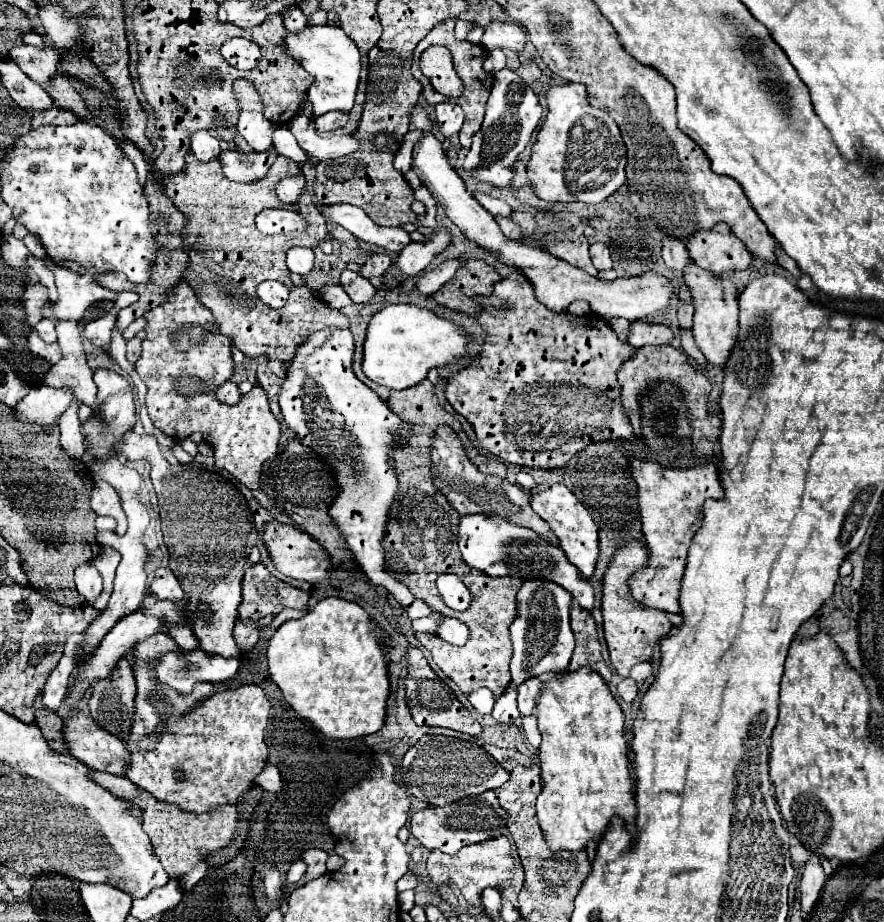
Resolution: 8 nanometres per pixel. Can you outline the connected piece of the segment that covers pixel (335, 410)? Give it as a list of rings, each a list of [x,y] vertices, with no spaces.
[[[327,328],[327,330],[315,332],[297,350],[295,360],[287,368],[287,378],[279,392],[279,406],[287,426],[297,434],[297,440],[303,442],[303,446],[311,448],[317,456],[321,456],[327,466],[331,466],[333,478],[337,482],[337,496],[329,506],[329,514],[333,518],[333,524],[339,528],[343,540],[347,542],[349,550],[357,558],[359,566],[365,570],[365,574],[371,578],[373,584],[385,586],[389,594],[395,596],[405,606],[409,618],[421,618],[431,612],[429,606],[423,600],[417,600],[415,596],[411,596],[409,588],[401,584],[389,570],[385,570],[385,552],[381,546],[381,540],[385,536],[387,522],[389,522],[389,510],[397,498],[397,488],[399,488],[395,468],[389,464],[389,460],[393,452],[413,436],[413,424],[403,422],[377,392],[373,392],[355,376],[351,368],[353,354],[355,354],[355,344],[347,328],[345,330]]]

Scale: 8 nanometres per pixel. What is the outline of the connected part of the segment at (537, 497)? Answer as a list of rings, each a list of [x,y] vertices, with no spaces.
[[[553,484],[551,488],[531,496],[531,508],[551,526],[569,562],[577,566],[585,578],[591,578],[599,556],[599,526],[585,510],[585,506],[577,500],[577,496],[565,484]]]

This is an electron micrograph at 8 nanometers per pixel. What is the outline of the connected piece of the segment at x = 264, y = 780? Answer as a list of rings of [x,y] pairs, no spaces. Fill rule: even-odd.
[[[267,764],[265,770],[257,776],[255,784],[261,786],[263,790],[267,790],[267,792],[275,792],[275,794],[283,792],[283,780],[281,780],[279,768],[275,764]]]

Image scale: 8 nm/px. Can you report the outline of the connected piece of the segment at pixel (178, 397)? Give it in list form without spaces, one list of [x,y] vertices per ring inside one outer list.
[[[187,282],[175,286],[167,302],[147,310],[145,320],[147,338],[135,370],[147,386],[145,406],[151,422],[175,440],[201,432],[215,452],[217,468],[225,468],[247,488],[261,490],[263,464],[277,456],[281,428],[260,386],[243,394],[235,406],[217,400],[217,386],[233,376],[233,340],[219,332],[211,310],[199,302]]]

